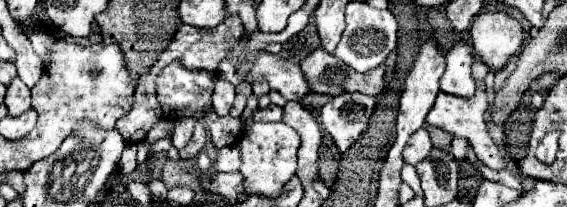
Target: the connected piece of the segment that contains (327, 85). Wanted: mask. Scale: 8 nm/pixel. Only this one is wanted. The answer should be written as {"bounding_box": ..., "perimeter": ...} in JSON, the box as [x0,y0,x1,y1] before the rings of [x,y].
{"bounding_box":[300,48,384,96],"perimeter":[[[316,48],[310,56],[306,56],[306,60],[302,60],[300,66],[310,90],[316,94],[338,96],[342,92],[362,92],[376,96],[384,90],[384,64],[360,74],[350,66],[346,70],[346,64],[336,56]]]}

